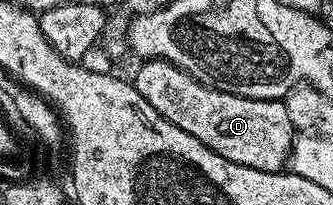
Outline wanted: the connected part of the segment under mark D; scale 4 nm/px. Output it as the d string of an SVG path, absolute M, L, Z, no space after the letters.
M147 58L135 72L133 83L141 98L164 116L173 126L193 134L221 158L249 166L253 170L282 172L291 155L297 129L289 122L289 110L283 100L254 100L210 88L193 78L185 70L173 66L168 60Z

